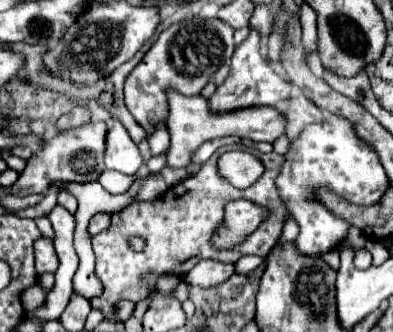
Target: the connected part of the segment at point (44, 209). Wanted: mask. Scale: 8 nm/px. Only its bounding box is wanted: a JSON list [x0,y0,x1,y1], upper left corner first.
[16,185,64,219]

